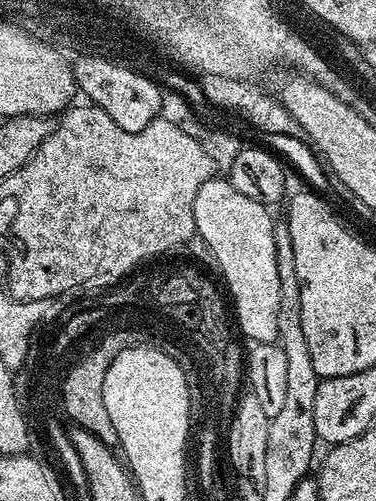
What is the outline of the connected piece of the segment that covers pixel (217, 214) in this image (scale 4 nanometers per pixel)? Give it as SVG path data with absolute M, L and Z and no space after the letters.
M230 179L204 180L193 202L195 230L198 239L207 243L215 255L215 264L231 291L233 316L239 319L238 331L256 344L270 344L279 335L277 316L281 306L281 278L277 270L275 245L276 221L271 220L272 209L260 200L245 198L241 190L231 185Z

